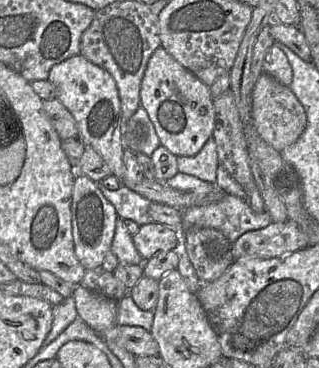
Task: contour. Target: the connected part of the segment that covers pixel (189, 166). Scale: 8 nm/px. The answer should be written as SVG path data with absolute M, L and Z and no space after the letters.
M209 138L196 155L177 157L177 165L179 173L195 176L215 184L219 161L214 138Z

